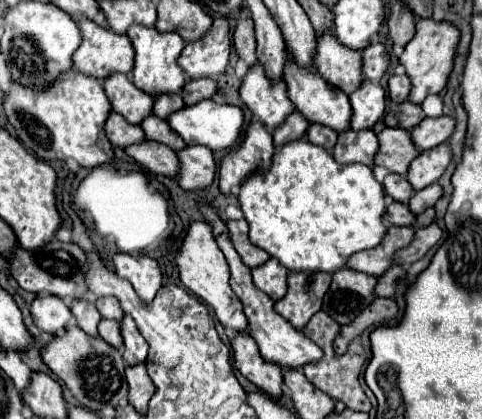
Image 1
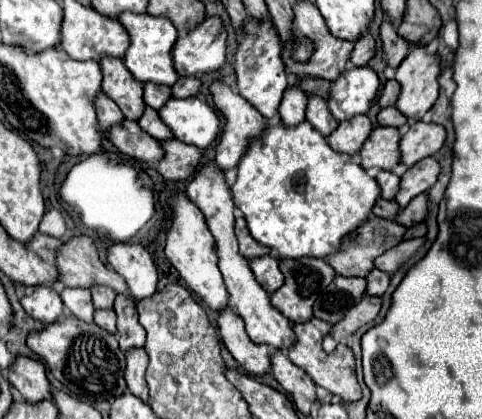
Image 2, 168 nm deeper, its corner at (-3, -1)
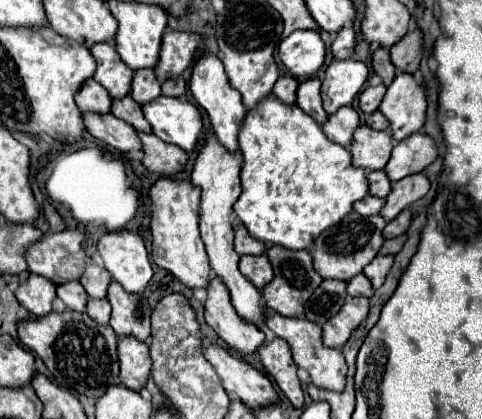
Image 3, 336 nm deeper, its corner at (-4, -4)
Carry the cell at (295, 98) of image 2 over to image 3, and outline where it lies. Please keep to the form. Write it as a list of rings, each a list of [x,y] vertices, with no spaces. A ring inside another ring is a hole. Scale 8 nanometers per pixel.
[[[285,75],[279,79],[277,87],[273,87],[273,95],[277,99],[281,99],[285,105],[295,105],[297,103],[297,87],[299,87],[299,81],[291,75]]]

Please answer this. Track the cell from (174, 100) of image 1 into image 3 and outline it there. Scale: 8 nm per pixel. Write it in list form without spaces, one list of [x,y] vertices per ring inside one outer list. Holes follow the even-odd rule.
[[[135,71],[133,85],[131,85],[131,97],[139,105],[147,105],[153,99],[161,95],[161,83],[157,81],[153,71]]]

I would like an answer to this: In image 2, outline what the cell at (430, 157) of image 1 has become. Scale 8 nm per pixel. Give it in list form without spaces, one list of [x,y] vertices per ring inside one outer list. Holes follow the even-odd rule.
[[[424,158],[418,164],[414,164],[412,168],[408,168],[402,174],[400,190],[394,198],[400,204],[400,208],[404,208],[414,196],[426,192],[436,182],[438,172],[440,172],[440,164],[434,158]]]

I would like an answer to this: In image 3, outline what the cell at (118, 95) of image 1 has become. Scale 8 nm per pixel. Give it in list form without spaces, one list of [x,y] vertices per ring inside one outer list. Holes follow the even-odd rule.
[[[97,43],[91,47],[91,55],[97,61],[97,71],[93,79],[101,83],[111,99],[123,99],[131,91],[131,81],[133,81],[133,71],[117,59],[117,51],[113,43]]]

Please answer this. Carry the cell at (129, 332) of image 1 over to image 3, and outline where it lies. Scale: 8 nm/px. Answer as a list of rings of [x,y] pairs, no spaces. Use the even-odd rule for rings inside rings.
[[[117,281],[109,285],[107,299],[113,307],[111,313],[111,327],[119,337],[135,337],[145,341],[151,333],[149,315],[151,307],[143,295],[129,295]]]

